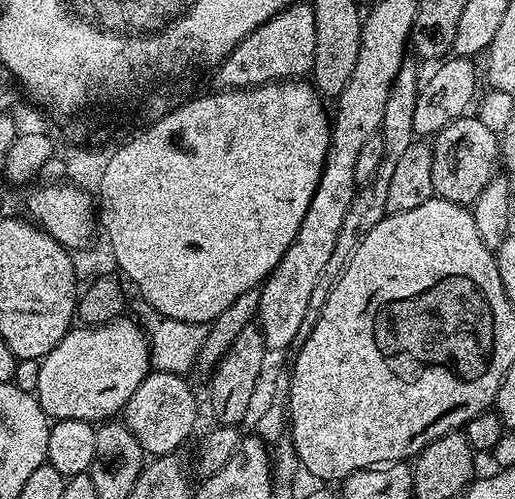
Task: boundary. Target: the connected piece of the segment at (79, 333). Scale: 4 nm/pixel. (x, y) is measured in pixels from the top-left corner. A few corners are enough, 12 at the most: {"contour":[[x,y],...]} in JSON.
{"contour":[[133,318],[78,325],[40,362],[51,420],[106,421],[149,375]]}

